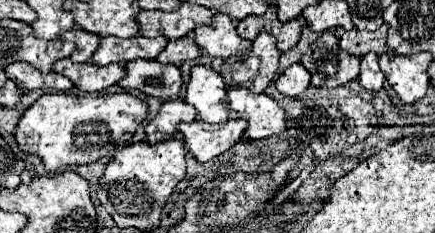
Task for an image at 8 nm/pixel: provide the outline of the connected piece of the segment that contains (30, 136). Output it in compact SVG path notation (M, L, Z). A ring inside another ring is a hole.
M124 91L116 95L68 95L68 93L48 93L36 99L32 107L26 109L26 113L20 117L16 127L16 141L24 153L36 153L46 171L54 173L64 167L72 165L86 165L96 163L102 157L112 157L120 147L130 143L134 137L138 125L148 117L148 105L140 97Z

